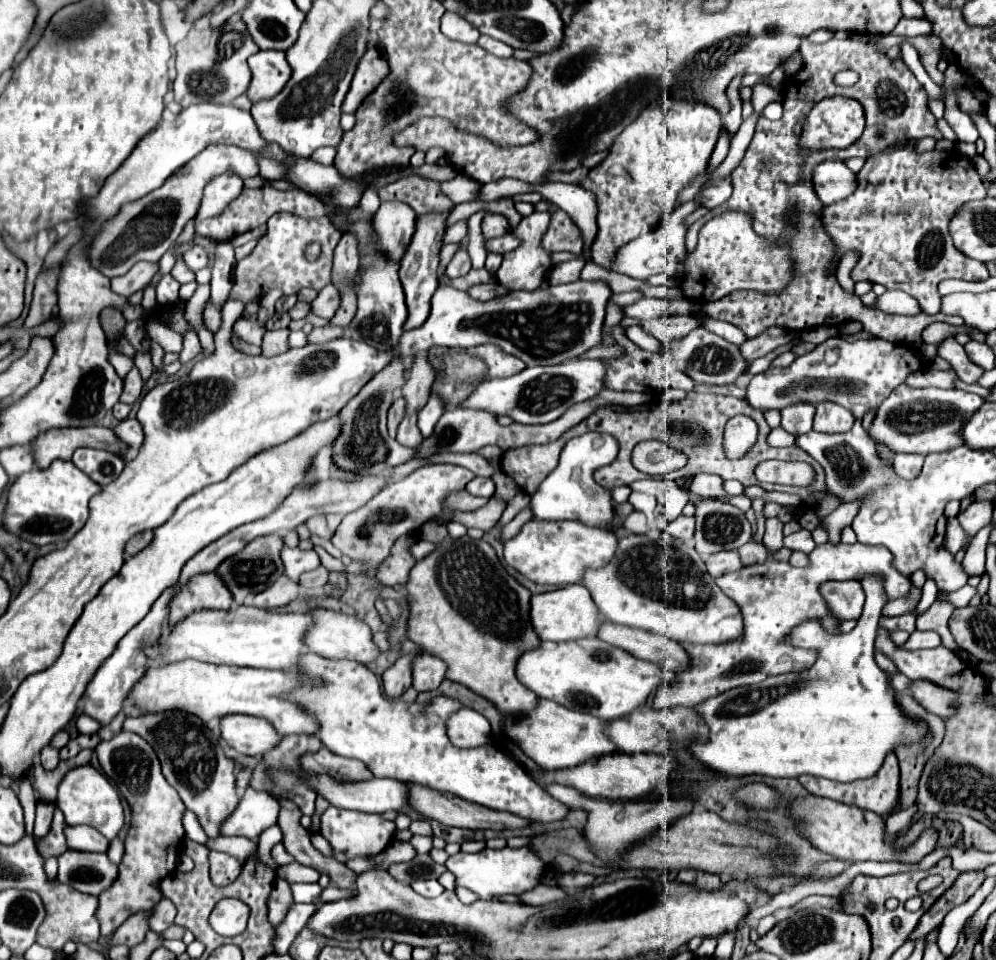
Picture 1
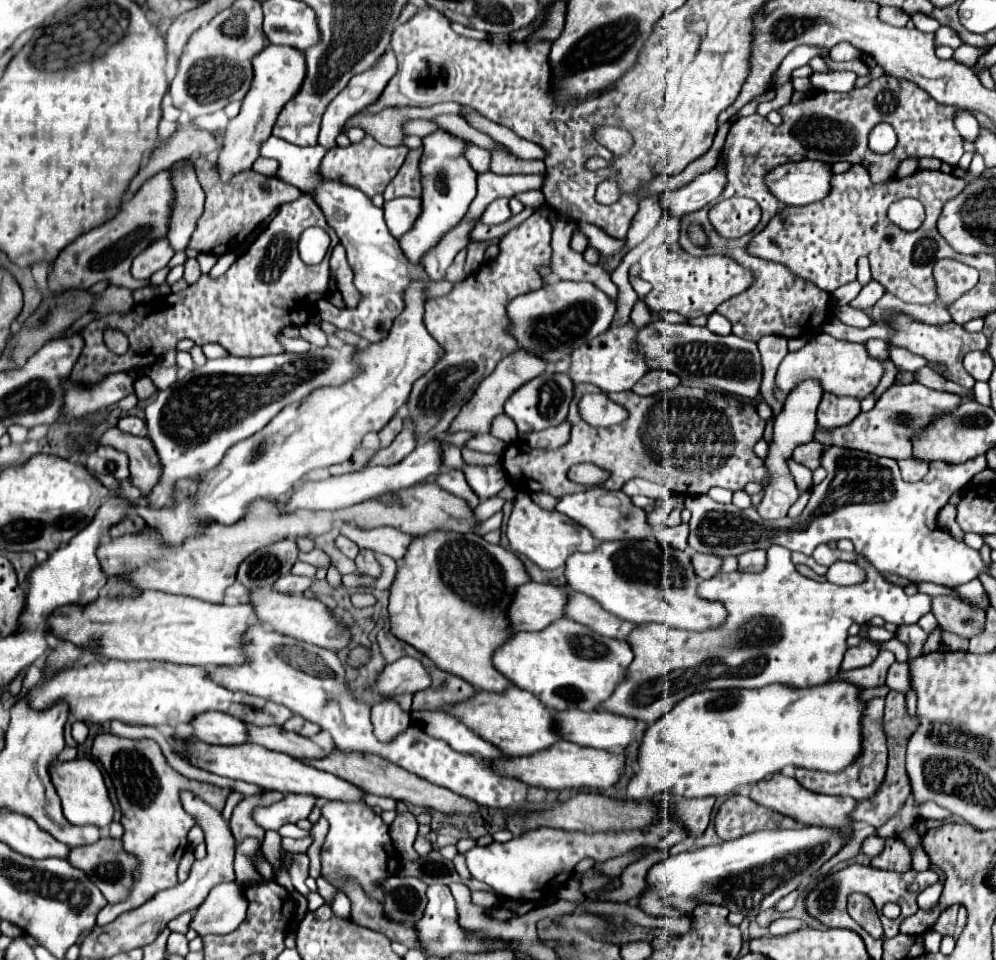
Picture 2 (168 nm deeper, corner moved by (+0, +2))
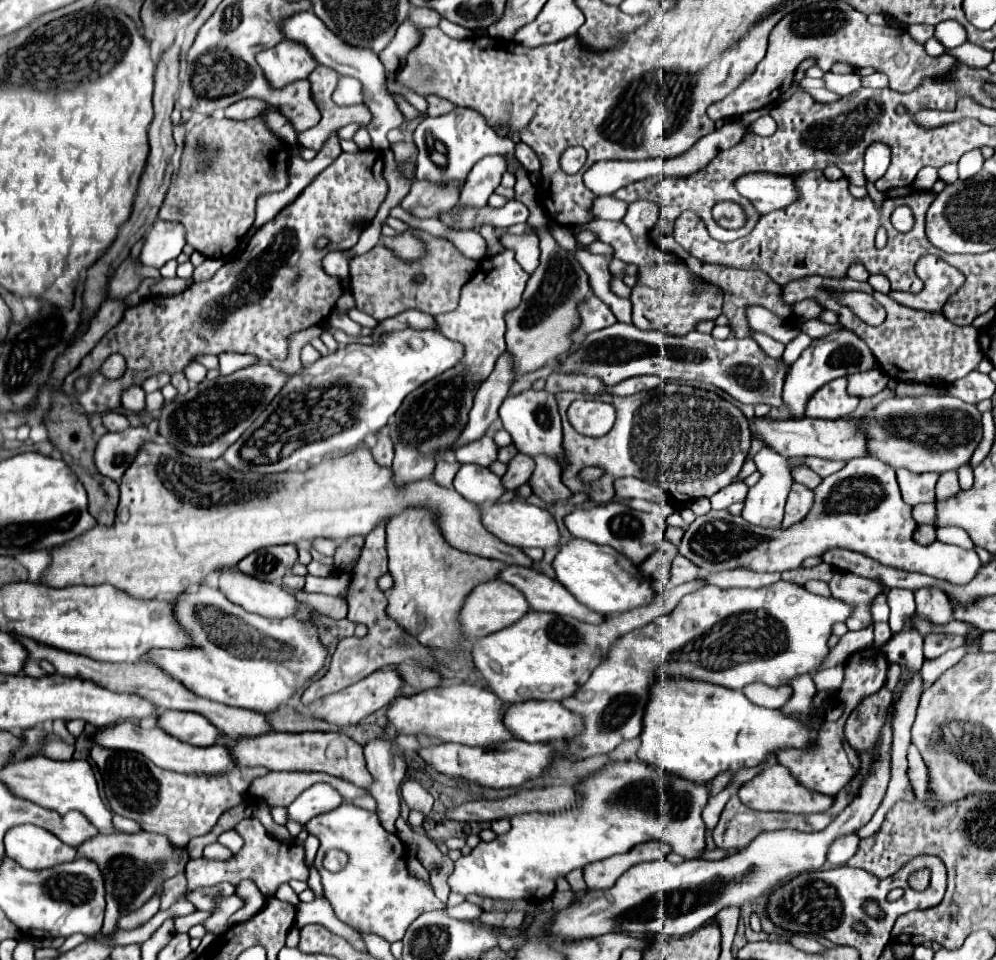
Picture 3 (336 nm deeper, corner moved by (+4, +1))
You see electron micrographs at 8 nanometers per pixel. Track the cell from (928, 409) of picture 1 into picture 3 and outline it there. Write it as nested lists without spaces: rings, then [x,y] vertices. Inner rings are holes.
[[[754,417],[750,421],[750,431],[752,437],[760,439],[770,447],[772,451],[780,453],[782,457],[822,457],[822,459],[838,459],[838,461],[848,461],[854,457],[864,457],[866,455],[866,437],[860,433],[860,425],[856,419],[786,419],[786,421],[776,421],[770,417]]]

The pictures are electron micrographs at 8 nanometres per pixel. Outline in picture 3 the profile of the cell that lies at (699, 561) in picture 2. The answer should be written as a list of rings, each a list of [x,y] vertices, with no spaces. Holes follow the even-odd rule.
[[[676,555],[676,559],[672,561],[672,569],[670,569],[672,585],[682,585],[682,583],[688,583],[688,581],[692,581],[696,577],[698,577],[696,565],[692,565],[686,557]]]

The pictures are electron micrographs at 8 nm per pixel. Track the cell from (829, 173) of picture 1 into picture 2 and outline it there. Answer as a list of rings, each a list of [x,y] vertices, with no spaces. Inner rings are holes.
[[[800,160],[776,166],[768,174],[768,188],[790,206],[804,206],[824,200],[832,190],[832,166],[820,160]]]

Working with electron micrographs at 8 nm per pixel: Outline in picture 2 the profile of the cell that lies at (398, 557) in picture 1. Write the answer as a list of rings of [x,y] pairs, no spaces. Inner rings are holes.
[[[360,550],[360,554],[356,556],[356,566],[362,574],[372,576],[372,578],[380,578],[380,564],[376,562],[372,550]]]

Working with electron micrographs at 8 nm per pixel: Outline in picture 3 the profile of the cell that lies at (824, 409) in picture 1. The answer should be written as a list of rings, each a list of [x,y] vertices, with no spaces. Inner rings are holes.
[[[846,377],[834,379],[826,385],[822,385],[812,397],[808,399],[808,405],[804,409],[806,417],[814,419],[840,419],[848,413],[852,413],[860,401],[860,397],[854,397],[846,391]]]

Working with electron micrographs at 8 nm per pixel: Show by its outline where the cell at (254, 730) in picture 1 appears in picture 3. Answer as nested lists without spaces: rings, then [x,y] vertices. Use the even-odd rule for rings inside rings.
[[[162,709],[158,713],[160,717],[156,719],[156,725],[166,731],[168,735],[176,737],[178,741],[190,743],[190,745],[214,745],[216,737],[220,731],[202,715],[198,713],[188,713],[188,711],[170,711]]]

